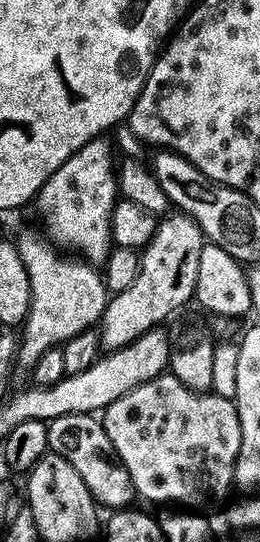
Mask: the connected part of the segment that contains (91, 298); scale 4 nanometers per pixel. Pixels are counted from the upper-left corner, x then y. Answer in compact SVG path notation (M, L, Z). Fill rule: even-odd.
M24 233L18 240L18 248L32 288L32 308L22 329L24 341L22 337L18 361L21 366L35 367L52 349L64 347L76 336L100 325L108 310L110 290L105 278L101 274L99 277L91 264L65 255L47 236Z

